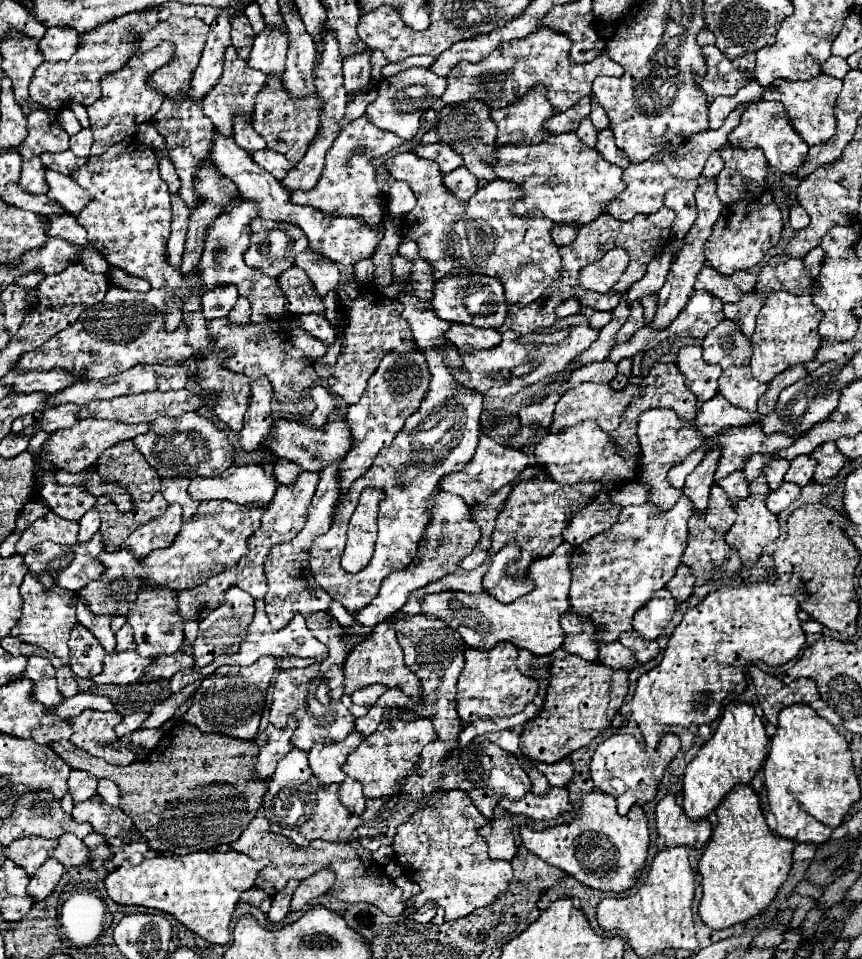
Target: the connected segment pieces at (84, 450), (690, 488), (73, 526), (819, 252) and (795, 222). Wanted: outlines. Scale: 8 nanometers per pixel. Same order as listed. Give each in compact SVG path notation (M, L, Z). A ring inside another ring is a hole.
M90 418L78 420L72 428L58 430L50 436L50 440L44 444L46 460L70 474L78 474L84 468L90 468L96 462L96 458L102 454L102 450L106 450L108 446L120 440L134 438L148 430L150 430L150 424L118 424L116 420L90 420Z
M708 452L696 470L686 478L684 494L692 500L694 510L702 512L708 504L710 490L714 486L714 468L718 466L718 452Z
M48 512L46 516L38 518L34 524L30 524L24 534L20 536L16 544L18 554L26 554L28 550L34 550L38 544L52 540L56 544L76 544L78 542L78 522L68 522L56 516L54 512Z
M818 246L818 248L814 248L814 250L810 250L810 252L808 252L808 256L804 256L804 262L806 262L806 270L808 270L808 272L812 272L814 276L818 276L822 258L824 258L824 250L822 250L820 246Z
M794 204L794 206L790 208L790 226L792 226L792 230L794 230L794 232L800 232L800 230L806 228L808 224L810 224L810 216L804 212L802 206Z

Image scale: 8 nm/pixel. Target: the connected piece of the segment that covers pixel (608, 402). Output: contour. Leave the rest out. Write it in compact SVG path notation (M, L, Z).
M640 378L632 380L628 384L628 388L616 392L610 388L610 384L592 384L592 382L582 382L578 384L576 388L570 388L564 392L564 396L556 402L556 408L554 408L554 416L552 416L552 424L548 428L548 432L562 432L570 426L576 426L584 420L594 420L604 432L612 432L618 422L620 422L620 416L622 412L626 410L626 406L630 404L632 396L638 392L638 386L642 386Z

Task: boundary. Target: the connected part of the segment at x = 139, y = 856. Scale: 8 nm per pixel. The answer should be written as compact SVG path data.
M138 840L136 844L130 844L130 846L124 846L124 854L122 856L114 856L114 860L122 862L122 860L128 860L132 864L138 864L142 860L146 860L146 854L148 854L148 842L146 840Z

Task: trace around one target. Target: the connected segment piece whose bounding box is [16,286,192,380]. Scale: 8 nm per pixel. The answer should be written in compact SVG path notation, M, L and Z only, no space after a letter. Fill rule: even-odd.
M110 286L102 304L86 308L70 328L54 334L42 348L26 352L16 370L64 368L74 374L84 374L88 380L102 380L134 364L178 364L190 356L192 348L186 344L186 316L182 316L182 324L178 324L174 332L166 328L166 292L162 292L162 288L130 292L120 286Z

